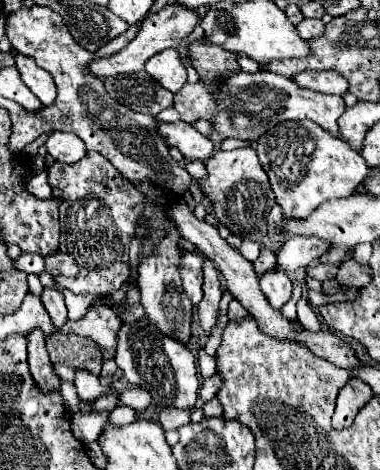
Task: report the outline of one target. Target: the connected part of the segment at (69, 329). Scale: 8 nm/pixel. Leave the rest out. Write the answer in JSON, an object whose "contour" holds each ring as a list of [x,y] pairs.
{"contour":[[[91,308],[89,318],[63,324],[59,332],[89,336],[101,348],[103,360],[111,360],[115,356],[115,332],[119,330],[119,316],[111,312],[111,308]]]}

